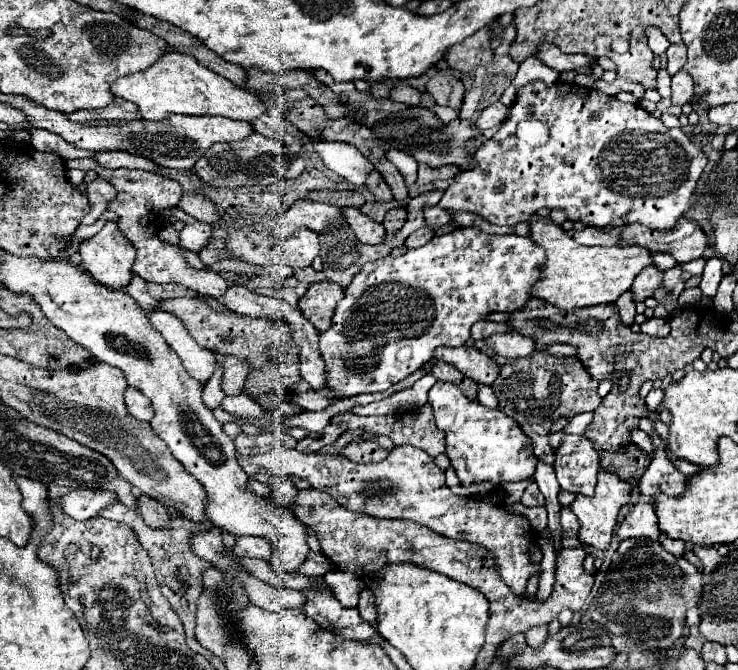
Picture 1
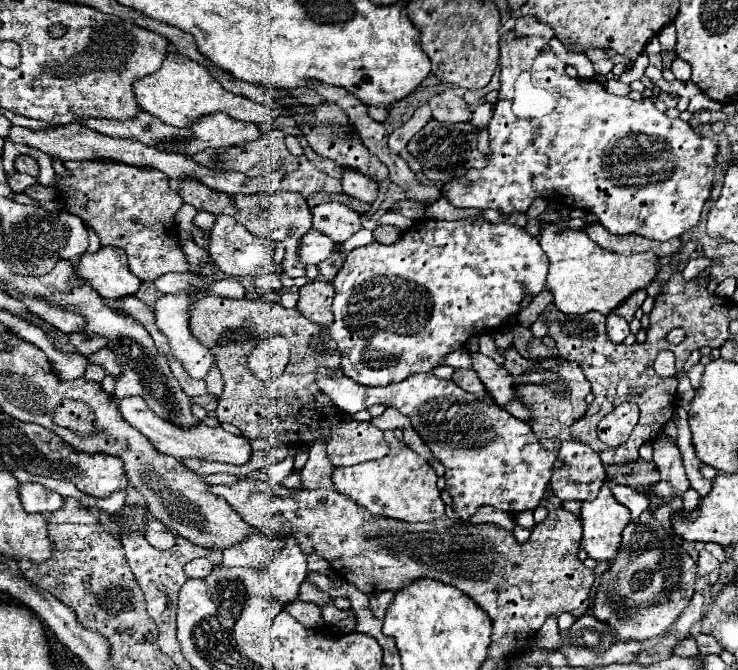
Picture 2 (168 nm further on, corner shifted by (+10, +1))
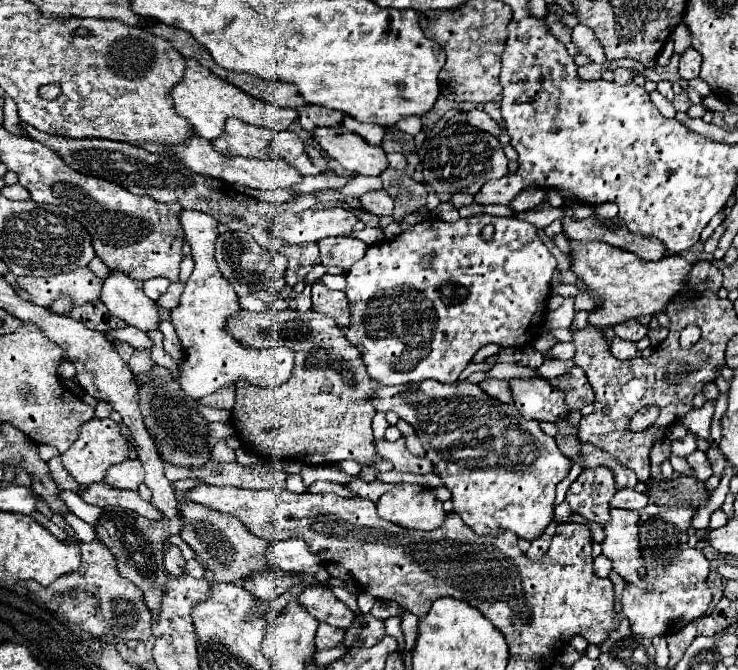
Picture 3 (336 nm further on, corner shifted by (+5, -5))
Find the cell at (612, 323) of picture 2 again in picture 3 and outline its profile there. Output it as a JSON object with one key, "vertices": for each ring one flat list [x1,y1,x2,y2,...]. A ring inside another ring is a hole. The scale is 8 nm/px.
{"vertices":[[614,337,610,351,612,351,612,355,614,355,616,359,620,359,620,361,626,361,626,359,632,359,632,357,636,357,636,351,638,351,638,349,636,349,636,343,622,341,622,339]]}

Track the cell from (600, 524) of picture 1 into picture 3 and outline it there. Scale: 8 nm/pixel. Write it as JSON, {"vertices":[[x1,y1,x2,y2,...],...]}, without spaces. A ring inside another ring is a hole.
{"vertices":[[612,509,612,521,604,527,606,539,602,543,602,553,612,559,614,571,642,589,646,589,646,567,642,559,640,539,638,539,638,513,626,509]]}

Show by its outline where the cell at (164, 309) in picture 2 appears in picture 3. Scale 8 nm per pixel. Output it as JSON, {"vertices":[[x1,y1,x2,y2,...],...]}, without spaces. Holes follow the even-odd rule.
{"vertices":[[182,209,180,225,184,229,184,239,192,247,194,259,194,271,184,285,180,305,172,309,172,325,186,355,186,365,180,371,184,393,194,399,202,399,222,387,236,387,240,381,272,389,286,383,292,373,302,373,302,351,294,353,286,347,248,349,226,331,226,323,240,311,240,303,232,285,218,271,218,263,214,259,218,221,202,211]]}

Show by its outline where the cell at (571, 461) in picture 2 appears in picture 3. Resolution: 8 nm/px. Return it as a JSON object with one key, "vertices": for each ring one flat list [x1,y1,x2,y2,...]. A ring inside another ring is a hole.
{"vertices":[[584,469,584,473,568,489,566,503,574,513,586,517,588,521,606,525,610,521,610,499,614,493,616,485,610,469]]}

